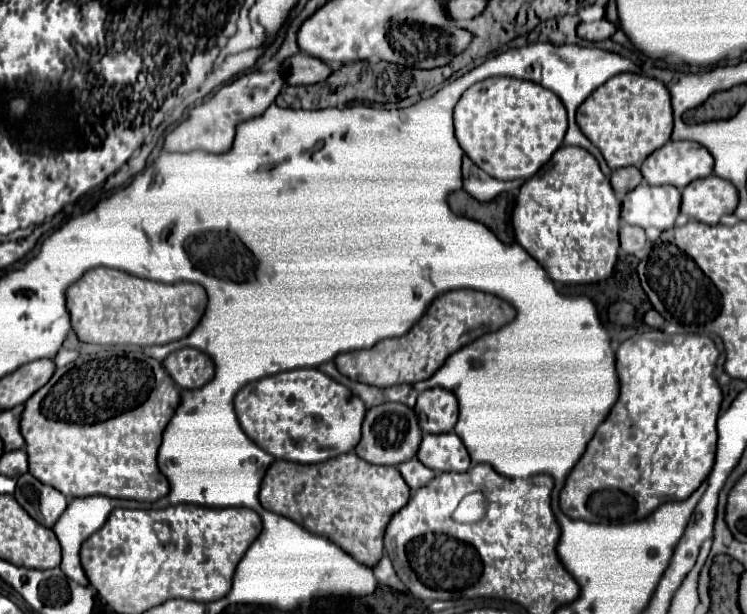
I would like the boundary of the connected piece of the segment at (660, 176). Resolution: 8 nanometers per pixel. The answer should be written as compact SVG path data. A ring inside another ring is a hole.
M667 141L641 165L641 175L649 185L673 185L683 189L695 179L713 173L711 153L695 141Z

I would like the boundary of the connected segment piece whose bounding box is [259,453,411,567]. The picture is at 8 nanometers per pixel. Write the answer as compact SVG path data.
M343 453L335 459L327 459L327 461L315 463L315 465L299 465L299 463L287 463L283 459L277 459L265 471L261 491L259 491L259 501L267 511L289 517L295 523L309 529L311 533L331 539L345 553L349 553L349 555L355 553L355 559L369 567L373 567L381 559L385 527L387 527L389 519L409 501L409 497L411 497L409 487L403 481L403 477L399 475L397 467L371 465L363 459L359 459L355 453Z

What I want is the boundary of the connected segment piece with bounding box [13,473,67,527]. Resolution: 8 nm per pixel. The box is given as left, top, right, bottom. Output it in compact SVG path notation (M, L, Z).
M31 473L17 477L17 489L13 497L33 519L43 523L45 527L53 527L67 507L67 497L63 493L33 479Z

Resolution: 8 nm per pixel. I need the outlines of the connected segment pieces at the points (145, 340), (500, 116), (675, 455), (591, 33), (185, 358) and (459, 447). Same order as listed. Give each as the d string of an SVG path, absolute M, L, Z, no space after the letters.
M91 269L67 293L67 311L75 335L97 345L165 345L187 337L199 323L207 295L197 283L165 285L133 277L119 269Z
M489 77L471 85L453 109L455 137L465 155L495 179L529 179L563 145L567 111L561 99L533 83L513 77Z
M649 329L645 333L633 335L619 345L619 349L615 351L615 369L617 369L617 377L619 377L619 397L617 397L615 405L611 407L607 419L599 425L597 433L589 441L583 457L577 461L577 465L569 471L569 475L565 479L565 487L559 493L559 507L567 517L583 519L583 521L589 521L589 523L605 523L605 525L639 521L669 499L671 501L687 499L703 483L703 479L709 475L709 471L713 467L713 459L715 459L715 447L717 447L717 427L715 427L715 423L717 423L717 417L719 417L719 405L723 401L719 383L713 377L713 367L715 367L717 357L719 357L719 351L717 351L715 343L705 335L689 335L689 333L685 333L685 335L665 335L663 331L657 331L657 329Z
M607 19L577 25L577 35L587 41L603 41L603 39L609 39L613 33L615 33L615 25L609 23Z
M191 347L167 355L163 359L163 367L179 389L199 389L215 375L215 365L209 355Z
M455 433L425 435L417 459L433 471L457 471L463 473L469 469L471 459L463 441Z

